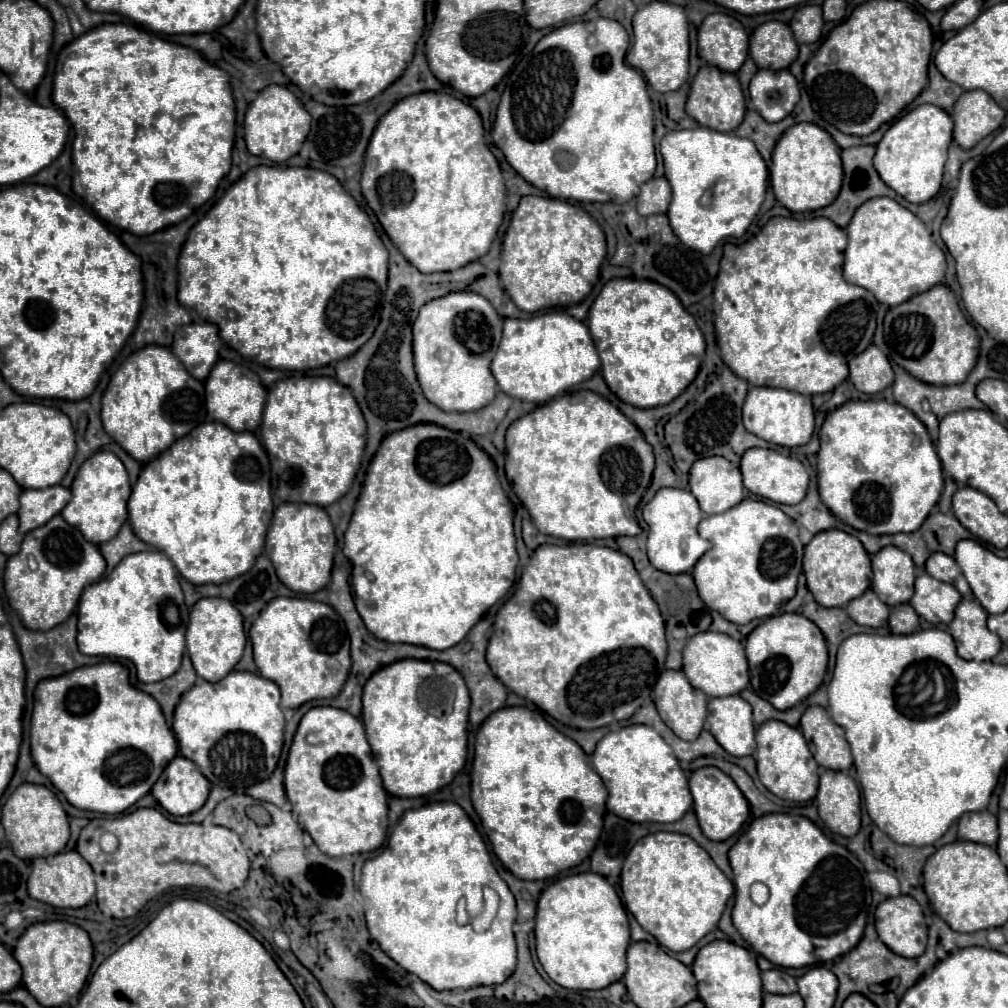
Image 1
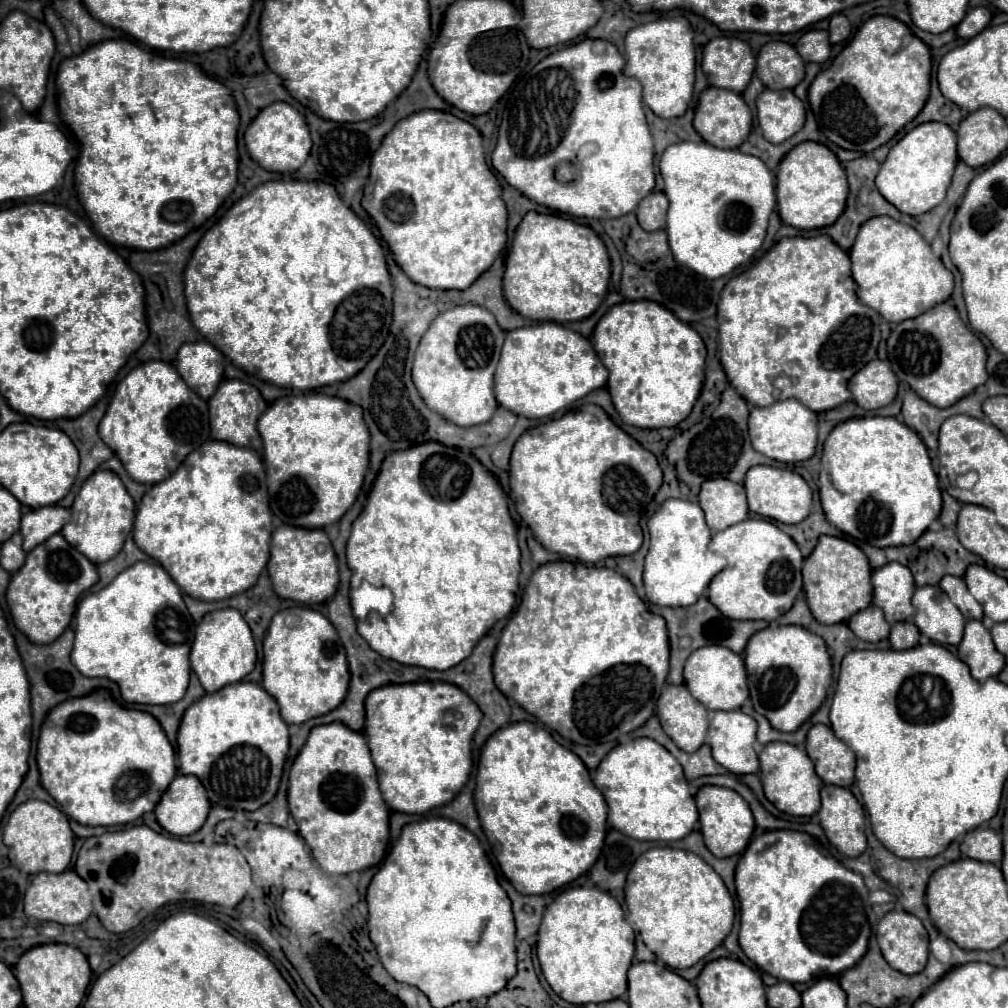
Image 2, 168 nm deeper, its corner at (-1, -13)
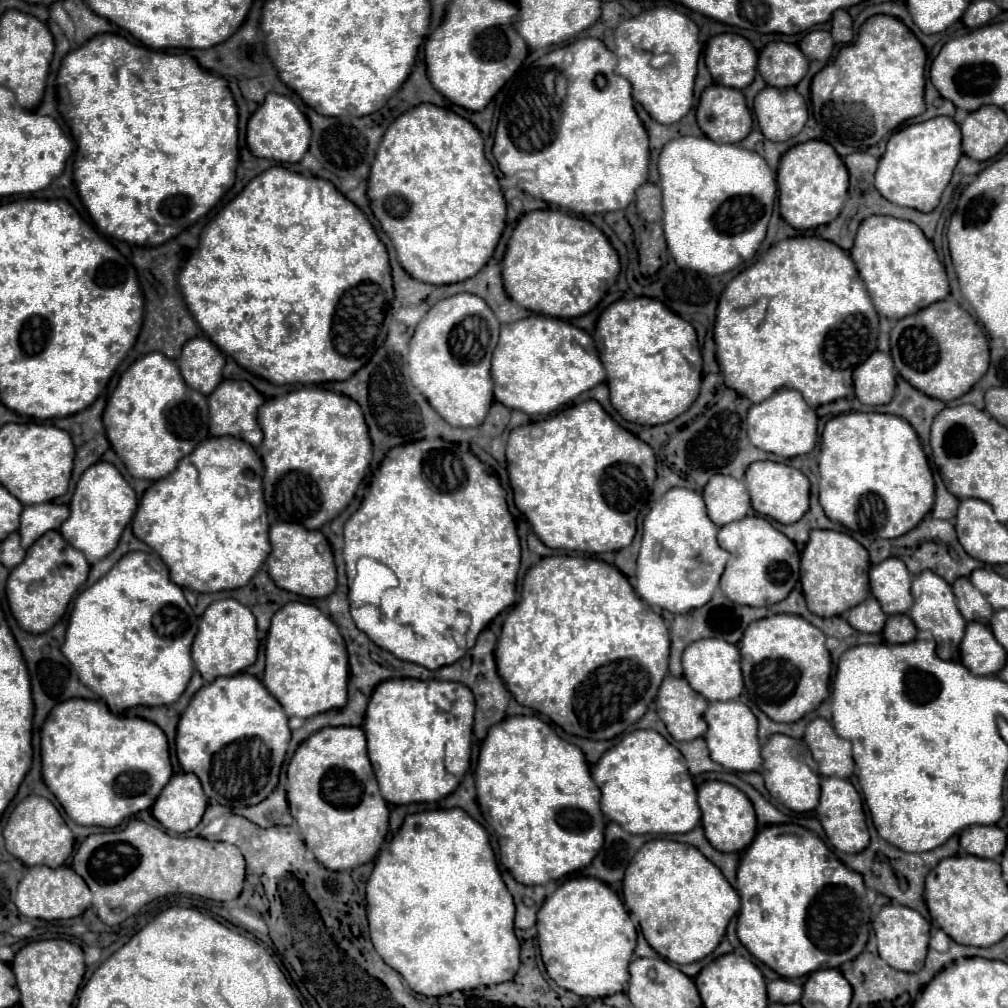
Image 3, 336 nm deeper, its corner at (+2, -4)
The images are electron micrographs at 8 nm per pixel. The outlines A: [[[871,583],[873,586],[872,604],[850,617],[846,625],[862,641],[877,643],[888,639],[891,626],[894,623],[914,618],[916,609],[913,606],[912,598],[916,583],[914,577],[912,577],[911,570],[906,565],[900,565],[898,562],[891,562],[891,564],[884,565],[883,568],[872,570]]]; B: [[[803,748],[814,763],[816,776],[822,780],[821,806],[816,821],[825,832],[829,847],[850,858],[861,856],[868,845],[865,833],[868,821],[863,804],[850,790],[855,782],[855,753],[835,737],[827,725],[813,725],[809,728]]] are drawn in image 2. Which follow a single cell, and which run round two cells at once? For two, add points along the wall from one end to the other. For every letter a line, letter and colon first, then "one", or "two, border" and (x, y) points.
A: two, border (872, 604), (882, 611), (883, 616), (891, 625)
B: two, border (822, 784), (836, 784), (849, 788)

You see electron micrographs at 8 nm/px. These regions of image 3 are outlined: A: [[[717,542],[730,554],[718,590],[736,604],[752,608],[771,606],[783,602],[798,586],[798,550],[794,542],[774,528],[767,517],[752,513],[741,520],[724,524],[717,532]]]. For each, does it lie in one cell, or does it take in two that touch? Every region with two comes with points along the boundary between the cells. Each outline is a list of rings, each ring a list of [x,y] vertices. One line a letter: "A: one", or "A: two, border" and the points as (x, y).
A: one

